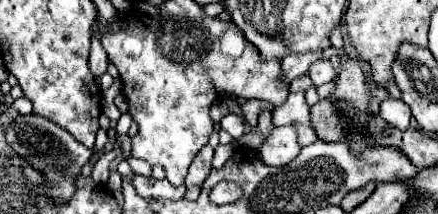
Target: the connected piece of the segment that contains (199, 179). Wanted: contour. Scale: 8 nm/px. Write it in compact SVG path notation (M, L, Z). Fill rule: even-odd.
M210 145L202 147L196 153L196 157L194 157L194 161L192 161L190 169L188 169L188 175L186 175L186 187L188 189L194 187L194 185L202 185L204 183L204 179L208 177L210 169L212 169L212 155L214 155L214 149Z

